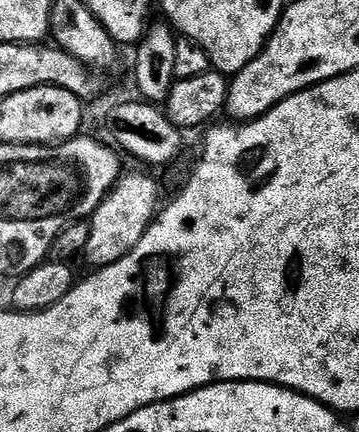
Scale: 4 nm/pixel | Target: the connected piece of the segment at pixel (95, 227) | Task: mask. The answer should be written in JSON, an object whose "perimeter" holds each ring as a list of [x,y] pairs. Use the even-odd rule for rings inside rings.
{"perimeter":[[[145,174],[122,175],[89,218],[89,239],[81,253],[83,259],[91,265],[89,267],[97,270],[106,268],[131,252],[154,221],[158,202],[159,188],[151,177]]]}

